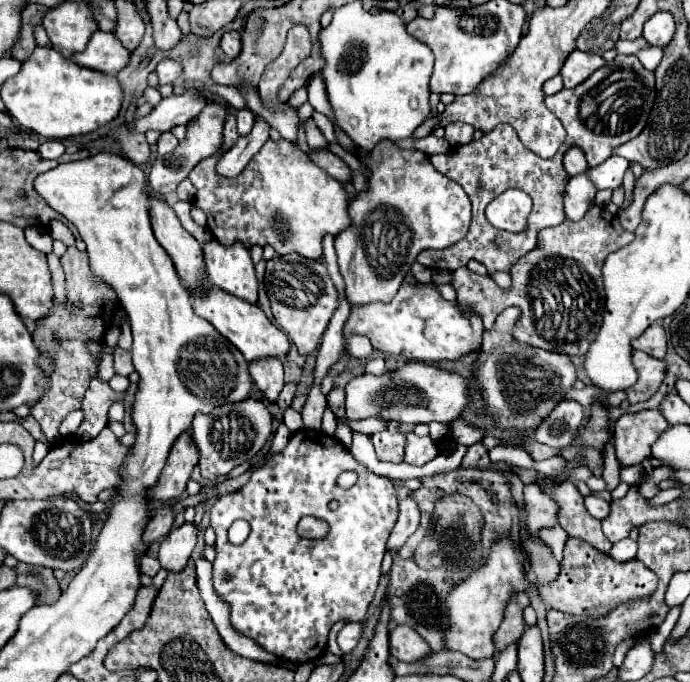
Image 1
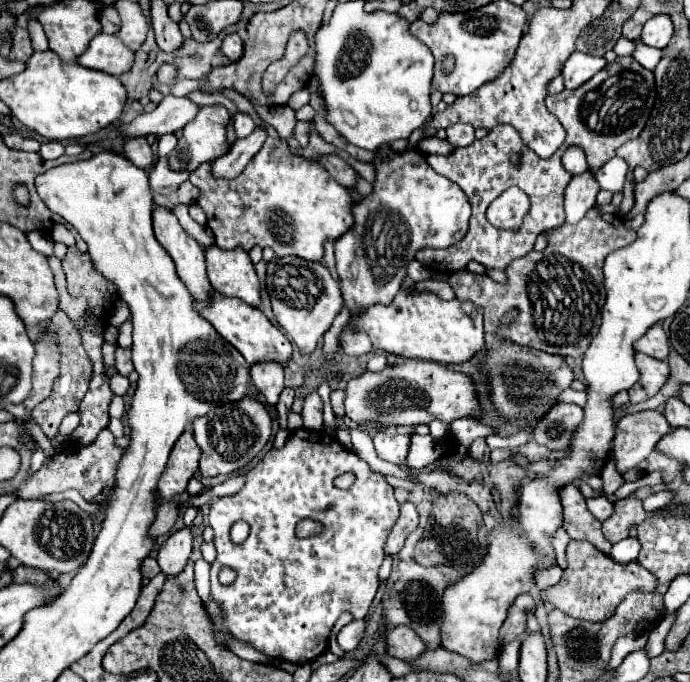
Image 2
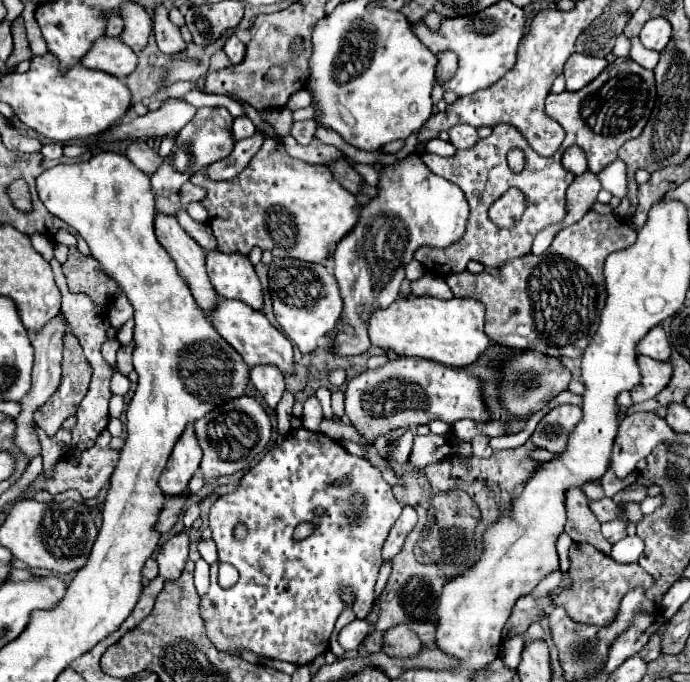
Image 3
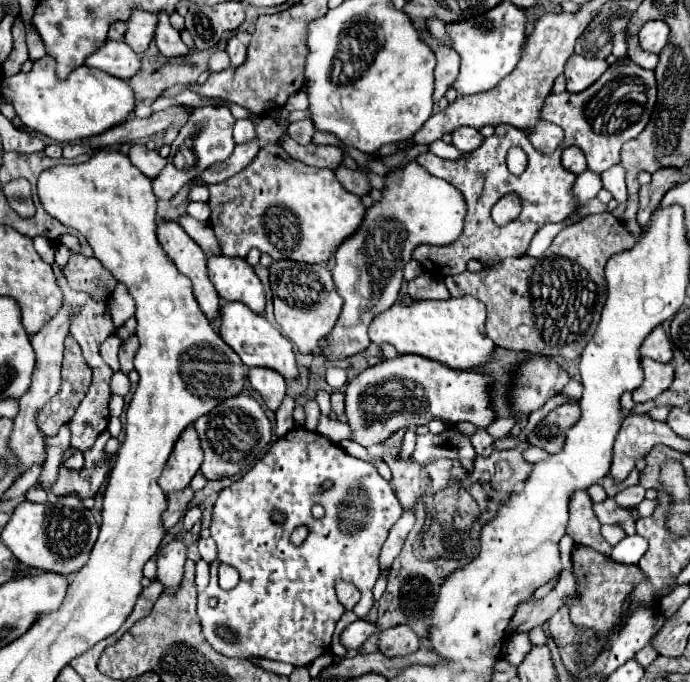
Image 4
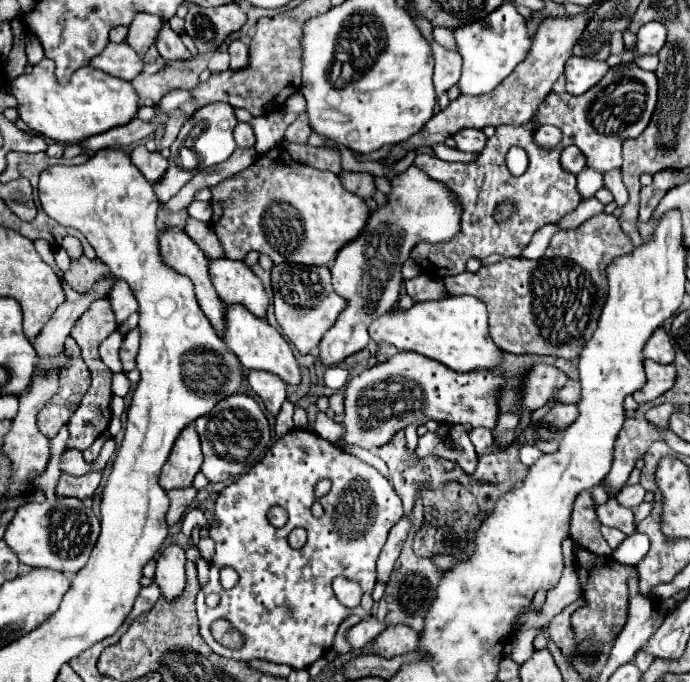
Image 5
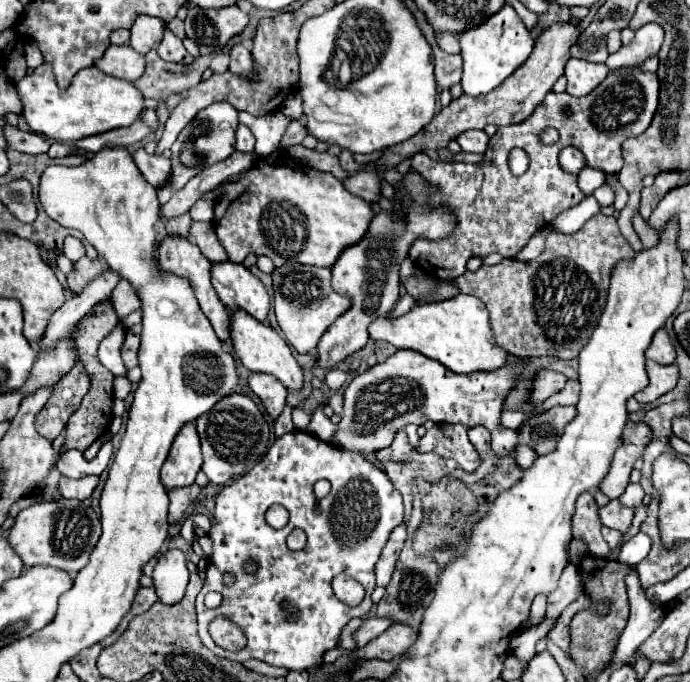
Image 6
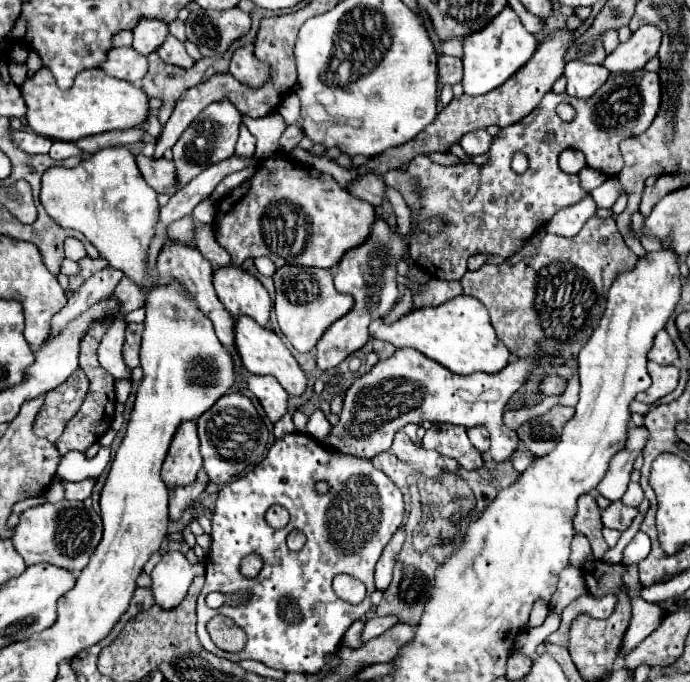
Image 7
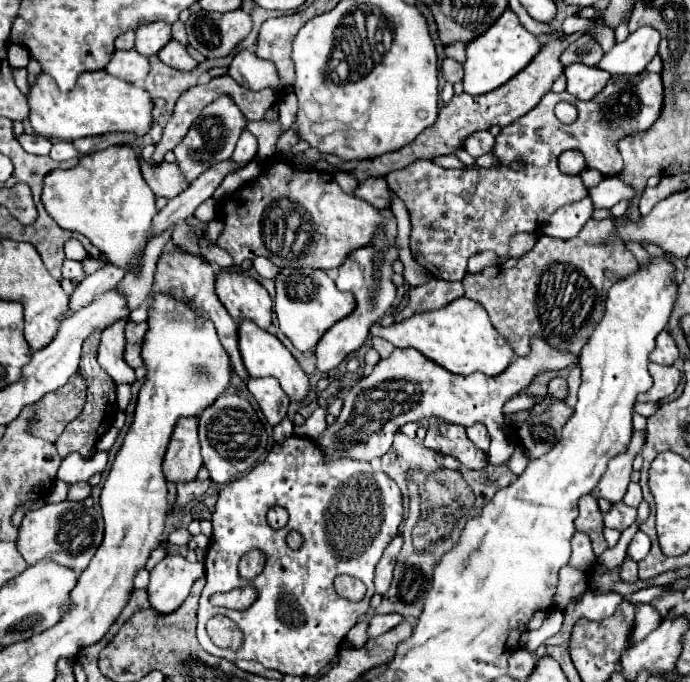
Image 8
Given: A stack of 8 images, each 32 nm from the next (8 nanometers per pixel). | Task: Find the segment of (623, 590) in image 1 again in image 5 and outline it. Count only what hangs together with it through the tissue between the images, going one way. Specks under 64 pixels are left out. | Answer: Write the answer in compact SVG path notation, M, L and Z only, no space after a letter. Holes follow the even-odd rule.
M578 548L574 556L576 574L580 578L582 598L584 606L576 608L572 612L572 626L576 632L576 640L590 638L594 642L600 642L596 654L602 654L608 650L608 644L626 624L628 618L628 580L638 578L638 570L634 566L618 564L616 560L610 560L606 556L598 556L590 552L588 548Z

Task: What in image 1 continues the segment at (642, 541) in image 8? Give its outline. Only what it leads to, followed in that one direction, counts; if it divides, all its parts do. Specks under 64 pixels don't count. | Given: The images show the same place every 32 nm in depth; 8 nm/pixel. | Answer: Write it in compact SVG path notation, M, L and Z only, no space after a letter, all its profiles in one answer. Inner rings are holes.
M624 538L622 542L616 542L610 550L610 556L618 562L628 562L636 556L636 542L630 538Z

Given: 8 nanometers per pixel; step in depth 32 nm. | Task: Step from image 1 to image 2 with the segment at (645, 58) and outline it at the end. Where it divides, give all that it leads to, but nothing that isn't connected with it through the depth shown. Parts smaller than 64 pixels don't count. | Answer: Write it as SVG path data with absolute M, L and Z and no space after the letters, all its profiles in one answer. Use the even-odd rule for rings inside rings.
M638 42L638 44L636 44L636 50L634 50L632 56L634 56L646 70L654 70L656 64L660 62L660 58L662 58L662 50L658 50L658 48L650 48L650 46Z

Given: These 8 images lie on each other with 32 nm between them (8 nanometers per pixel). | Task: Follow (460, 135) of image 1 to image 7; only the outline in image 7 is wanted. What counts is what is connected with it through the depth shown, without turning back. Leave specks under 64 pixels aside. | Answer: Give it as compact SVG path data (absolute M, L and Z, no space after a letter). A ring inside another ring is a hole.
M474 130L474 132L468 132L460 138L460 146L470 156L472 154L486 154L490 148L490 142L492 142L492 136L486 130Z

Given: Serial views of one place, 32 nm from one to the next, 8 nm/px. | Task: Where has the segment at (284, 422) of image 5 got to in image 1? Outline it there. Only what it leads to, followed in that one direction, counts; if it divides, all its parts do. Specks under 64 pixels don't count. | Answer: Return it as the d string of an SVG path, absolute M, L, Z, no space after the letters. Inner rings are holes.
M286 384L286 386L282 388L280 396L278 396L278 406L280 406L282 410L284 410L286 406L290 406L290 402L292 402L294 394L296 394L296 384Z

